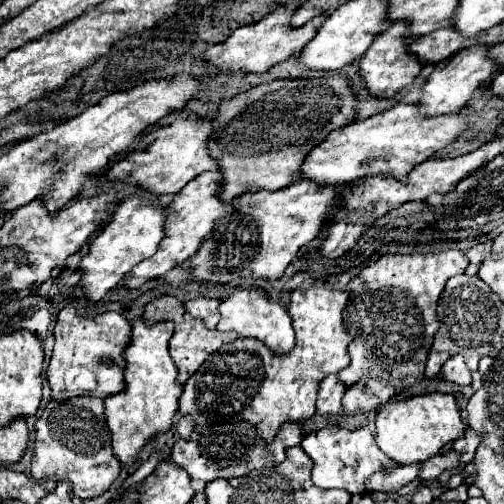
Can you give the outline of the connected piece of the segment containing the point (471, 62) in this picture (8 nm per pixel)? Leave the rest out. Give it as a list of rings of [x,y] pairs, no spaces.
[[[473,45],[473,47],[461,49],[451,59],[447,59],[443,65],[439,63],[423,87],[423,97],[419,99],[421,113],[433,117],[433,115],[453,113],[465,107],[471,95],[499,69],[499,63],[487,57],[487,49],[489,49],[487,45]]]

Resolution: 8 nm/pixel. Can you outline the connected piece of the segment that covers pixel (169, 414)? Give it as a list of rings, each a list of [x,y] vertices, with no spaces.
[[[145,317],[131,323],[131,341],[123,351],[125,359],[125,389],[105,397],[105,419],[113,437],[113,453],[121,463],[133,463],[141,447],[153,435],[167,431],[177,411],[181,385],[177,383],[177,367],[169,355],[169,339],[173,335],[173,321],[157,321],[147,325]]]

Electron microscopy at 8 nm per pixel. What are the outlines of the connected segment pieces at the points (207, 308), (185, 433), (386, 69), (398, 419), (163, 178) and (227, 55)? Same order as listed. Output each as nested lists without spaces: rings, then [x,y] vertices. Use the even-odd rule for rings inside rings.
[[[195,297],[185,303],[185,309],[193,315],[205,321],[205,325],[215,327],[219,323],[219,299],[211,297]]]
[[[179,415],[177,417],[177,433],[179,437],[189,437],[189,433],[193,431],[193,417],[191,415]]]
[[[395,21],[385,33],[381,33],[381,37],[375,37],[373,49],[369,49],[369,53],[365,53],[365,57],[361,57],[359,71],[365,79],[365,85],[371,95],[393,97],[403,87],[411,85],[415,81],[415,77],[421,73],[423,63],[419,61],[417,55],[409,53],[409,37],[405,35],[407,29],[409,29],[409,25],[405,21]]]
[[[451,393],[411,395],[407,399],[387,401],[377,407],[375,441],[379,449],[397,463],[421,463],[437,455],[441,445],[455,441],[465,431],[457,401]]]
[[[199,117],[199,119],[177,119],[171,125],[157,127],[145,135],[139,137],[135,149],[121,161],[117,161],[105,175],[109,181],[127,181],[127,183],[139,183],[147,191],[153,191],[157,195],[165,193],[179,193],[181,187],[185,187],[191,179],[205,171],[219,169],[217,159],[209,155],[209,139],[213,133],[211,119]]]
[[[277,7],[275,11],[267,13],[261,21],[235,29],[235,33],[225,43],[213,45],[209,51],[203,53],[203,57],[209,63],[213,63],[211,73],[215,73],[215,69],[221,69],[221,71],[263,73],[263,71],[271,69],[275,63],[285,61],[287,57],[301,53],[301,49],[317,35],[317,31],[323,25],[323,21],[327,19],[327,15],[317,15],[317,17],[313,17],[313,21],[305,23],[303,27],[293,27],[291,25],[293,13],[295,13],[295,9]]]

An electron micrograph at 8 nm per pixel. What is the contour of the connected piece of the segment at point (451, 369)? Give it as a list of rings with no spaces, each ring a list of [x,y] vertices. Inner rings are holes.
[[[453,355],[449,357],[443,367],[441,373],[445,373],[447,381],[453,381],[457,385],[471,385],[471,371],[465,365],[465,357],[463,355]]]

